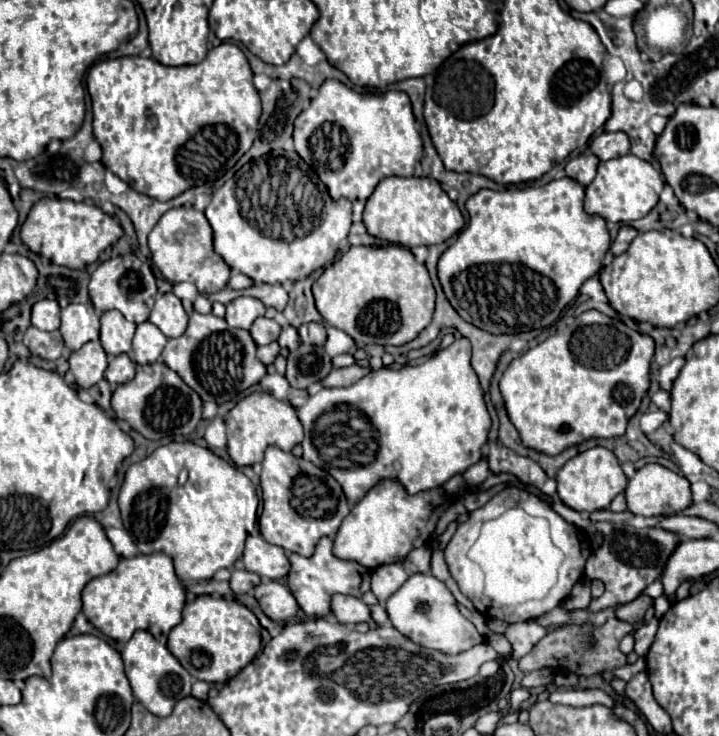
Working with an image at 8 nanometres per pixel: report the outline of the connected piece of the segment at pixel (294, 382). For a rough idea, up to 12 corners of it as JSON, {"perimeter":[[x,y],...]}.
{"perimeter":[[301,344],[287,358],[285,378],[307,388],[331,372],[319,346]]}

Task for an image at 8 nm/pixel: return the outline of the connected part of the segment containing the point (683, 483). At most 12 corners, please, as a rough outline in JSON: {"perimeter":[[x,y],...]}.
{"perimeter":[[661,464],[629,478],[627,508],[671,516],[691,504],[689,480]]}

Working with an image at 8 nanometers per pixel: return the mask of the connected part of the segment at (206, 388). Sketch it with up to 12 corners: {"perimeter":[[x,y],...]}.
{"perimeter":[[193,312],[163,362],[203,402],[257,384],[249,330]]}

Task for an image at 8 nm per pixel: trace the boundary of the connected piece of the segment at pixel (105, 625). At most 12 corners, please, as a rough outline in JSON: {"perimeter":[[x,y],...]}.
{"perimeter":[[163,552],[123,558],[83,588],[83,614],[129,642],[159,644],[185,588]]}

